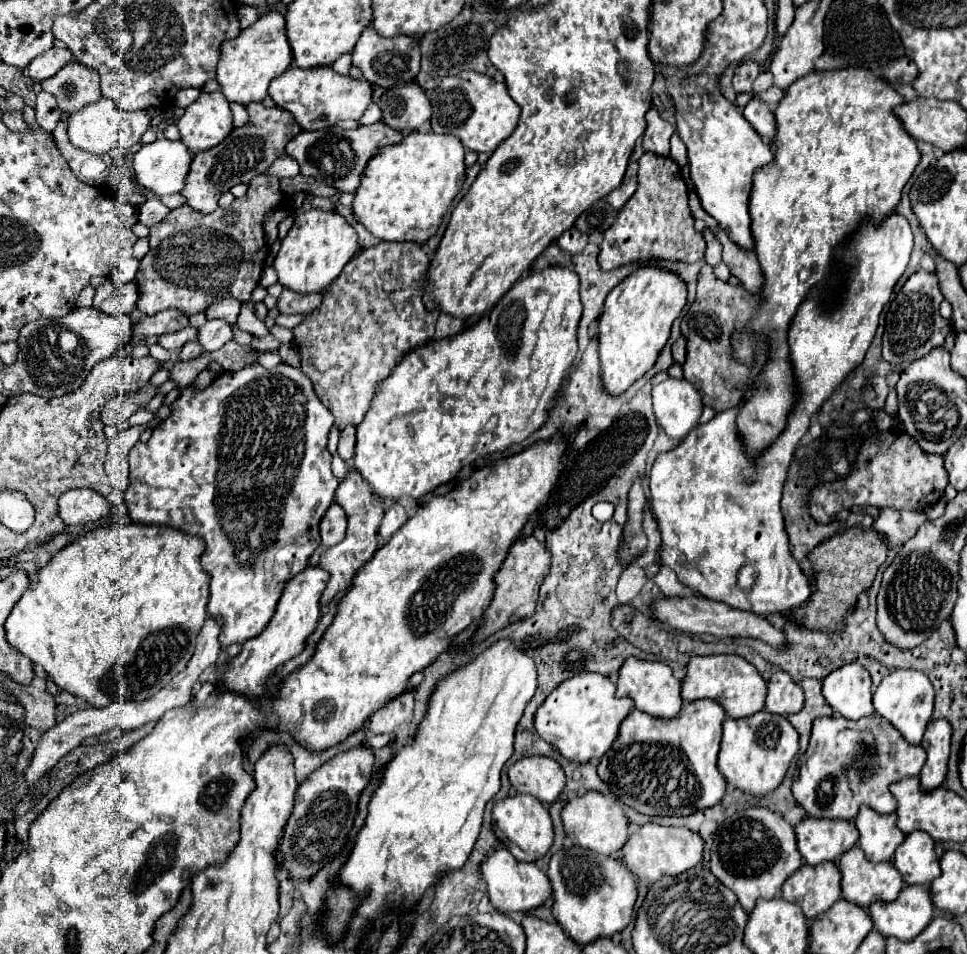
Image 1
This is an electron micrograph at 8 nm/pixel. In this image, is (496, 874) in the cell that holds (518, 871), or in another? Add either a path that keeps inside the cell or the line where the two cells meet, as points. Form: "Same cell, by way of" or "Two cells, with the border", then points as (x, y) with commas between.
Same cell, by way of (507, 872)

